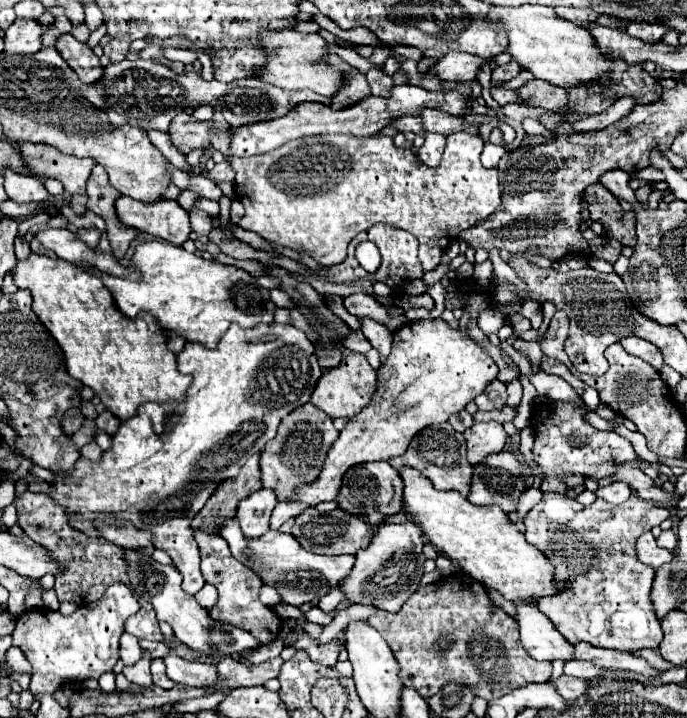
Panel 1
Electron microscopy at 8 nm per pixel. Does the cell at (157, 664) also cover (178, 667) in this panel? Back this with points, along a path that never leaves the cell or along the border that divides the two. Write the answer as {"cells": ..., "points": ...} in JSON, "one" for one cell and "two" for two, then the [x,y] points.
{"cells":"two","points":[[163,659],[166,674],[168,675],[168,678],[170,678],[170,680],[172,680],[172,682],[175,683]]}

